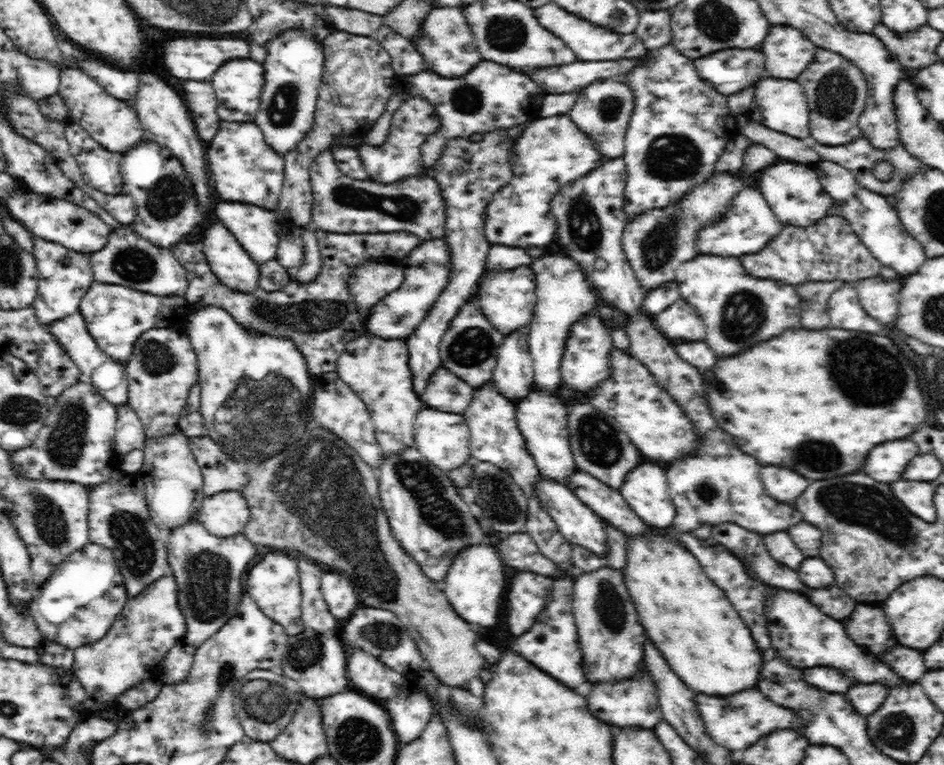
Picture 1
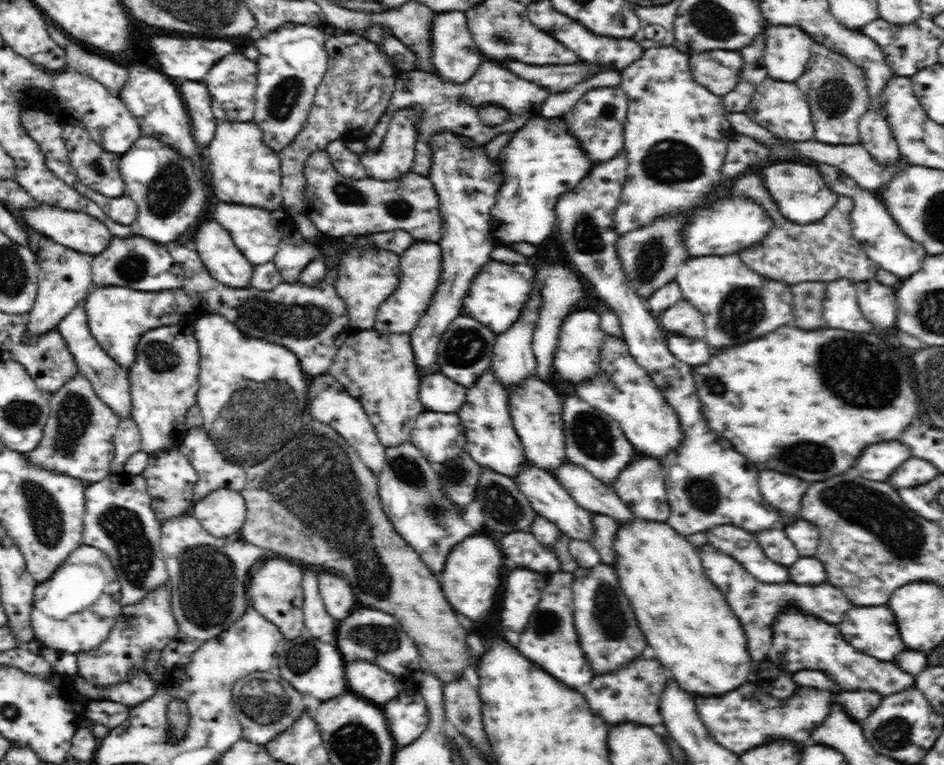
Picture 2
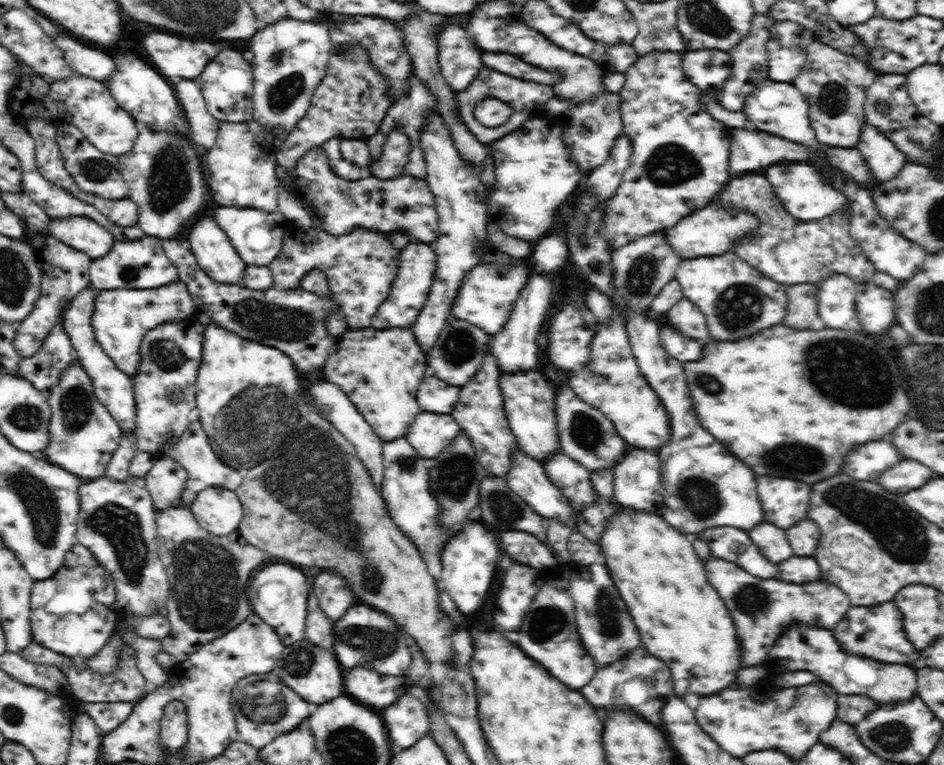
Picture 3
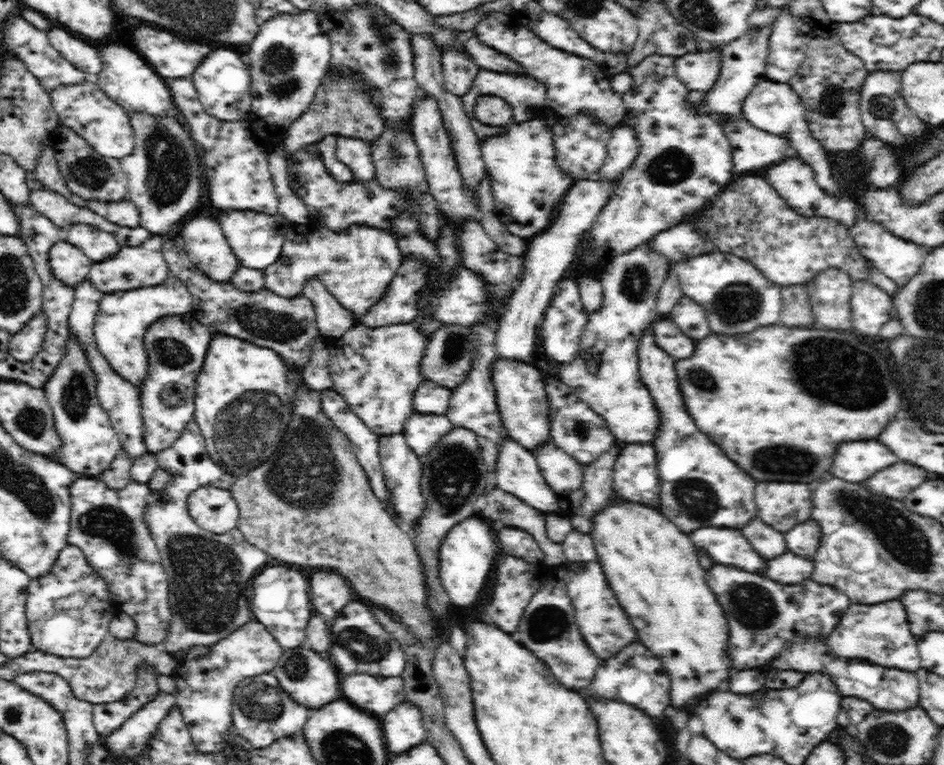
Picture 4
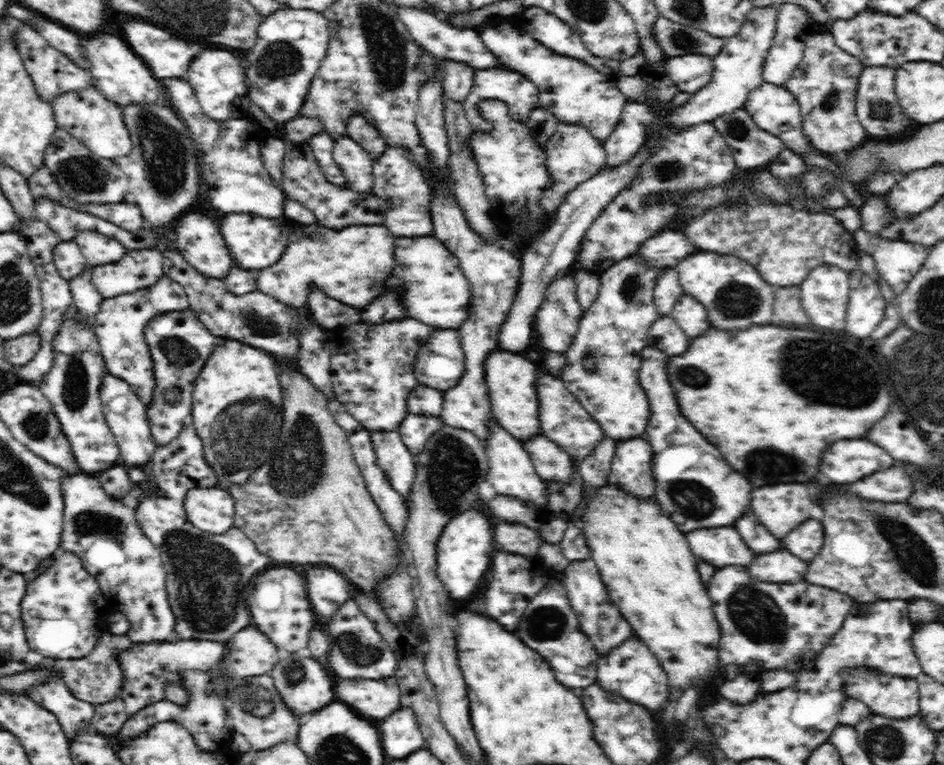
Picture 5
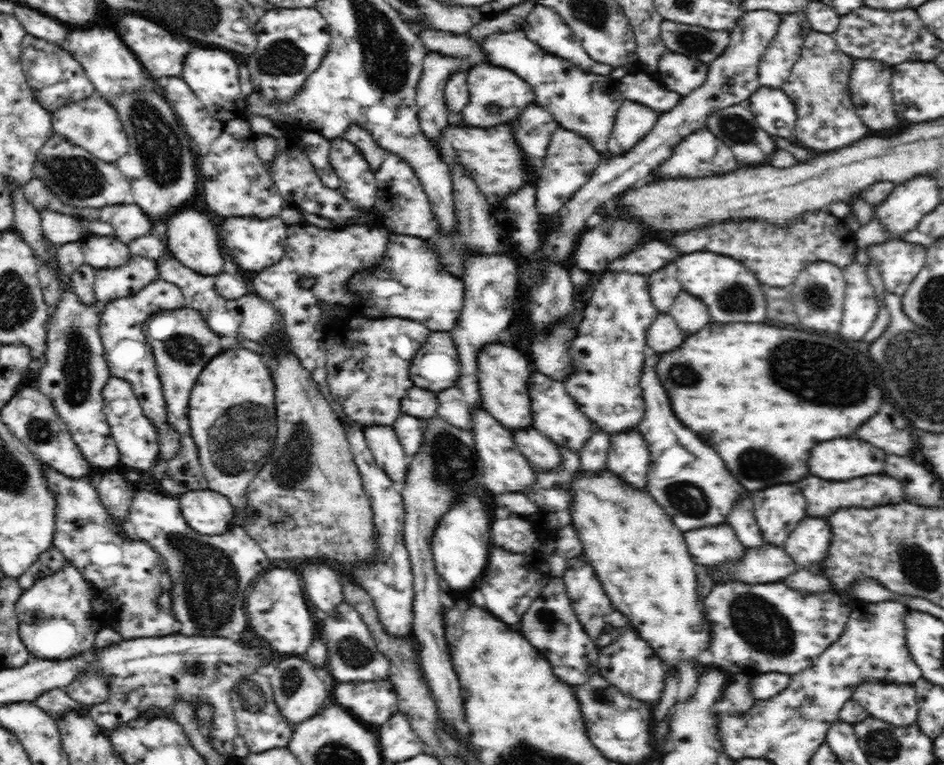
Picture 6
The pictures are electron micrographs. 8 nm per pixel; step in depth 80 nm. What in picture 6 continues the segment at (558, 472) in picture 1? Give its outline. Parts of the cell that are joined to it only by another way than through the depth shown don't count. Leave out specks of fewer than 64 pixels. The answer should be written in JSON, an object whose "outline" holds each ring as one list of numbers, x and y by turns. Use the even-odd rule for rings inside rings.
{"outline":[[499,341,485,347,477,360,481,408,488,411,495,420,500,422,500,425,508,430,520,432,522,429,534,428,528,381,530,373,536,371,535,366,528,356,520,354,512,345,506,345]]}

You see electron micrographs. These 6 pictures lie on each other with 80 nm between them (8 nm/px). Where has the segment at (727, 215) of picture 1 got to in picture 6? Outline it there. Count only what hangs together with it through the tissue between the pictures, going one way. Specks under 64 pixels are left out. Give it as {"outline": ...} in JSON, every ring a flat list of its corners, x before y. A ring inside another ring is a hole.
{"outline":[[652,240,648,244,644,244,640,250,634,250,630,254,625,254,616,262,612,261,608,266,610,270,626,270,632,274,646,274,656,272,658,268,662,268,668,262,674,262,678,258,676,250,670,248,664,240]]}

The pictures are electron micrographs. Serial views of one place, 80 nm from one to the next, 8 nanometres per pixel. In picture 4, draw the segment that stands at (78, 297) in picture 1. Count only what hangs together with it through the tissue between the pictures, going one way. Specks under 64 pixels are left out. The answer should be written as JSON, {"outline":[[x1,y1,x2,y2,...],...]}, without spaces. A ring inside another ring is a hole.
{"outline":[[68,241,56,242,48,250,48,263,56,279,76,288,90,272,93,262],[42,310,41,314,31,323,26,324,20,333,10,336,8,341,10,355,18,361,33,360,41,350,46,330,48,330,48,323,46,323,46,315]]}

